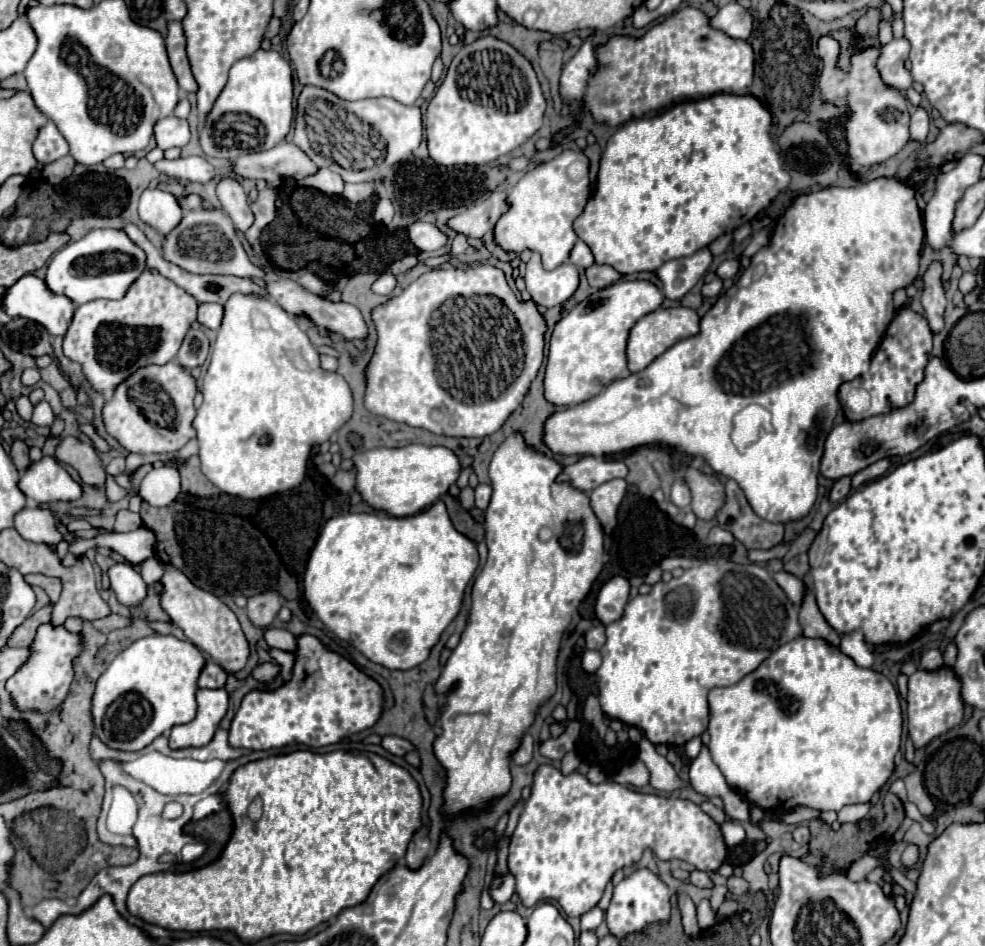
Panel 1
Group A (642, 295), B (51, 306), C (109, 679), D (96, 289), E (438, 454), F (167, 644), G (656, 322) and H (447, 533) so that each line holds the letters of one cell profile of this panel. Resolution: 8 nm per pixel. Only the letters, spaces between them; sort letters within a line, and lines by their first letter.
A
B
C F
D
E
G
H

